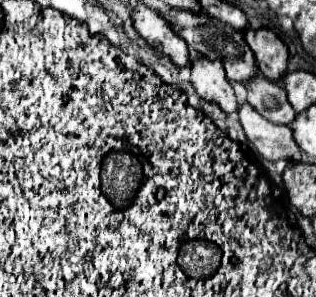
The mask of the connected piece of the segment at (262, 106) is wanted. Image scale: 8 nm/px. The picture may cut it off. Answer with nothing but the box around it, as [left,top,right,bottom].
[248,76,296,124]

